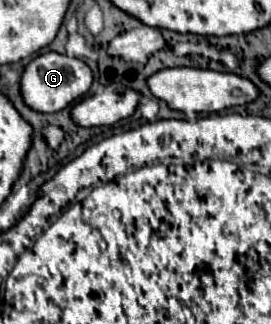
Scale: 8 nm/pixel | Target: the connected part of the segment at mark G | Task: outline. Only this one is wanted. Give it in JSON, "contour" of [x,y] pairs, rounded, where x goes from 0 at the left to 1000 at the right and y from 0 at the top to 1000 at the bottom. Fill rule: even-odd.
{"contour":[[[173,160],[122,179],[77,228],[77,296],[85,315],[137,346],[218,346],[262,315],[292,309],[336,265],[343,222],[292,179],[255,179],[218,160]]]}

